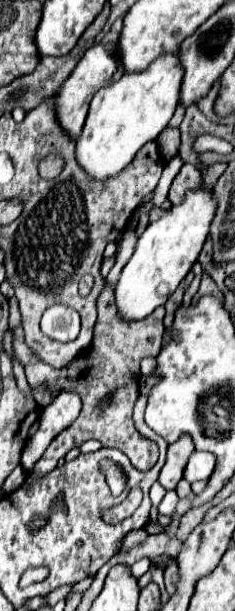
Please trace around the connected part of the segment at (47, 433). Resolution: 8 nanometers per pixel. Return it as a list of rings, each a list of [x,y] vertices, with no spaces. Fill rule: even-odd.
[[[61,392],[53,404],[49,404],[47,408],[43,408],[43,422],[39,426],[39,430],[31,436],[25,452],[23,452],[23,468],[29,476],[29,472],[33,472],[33,464],[37,464],[39,454],[45,452],[45,448],[49,446],[49,442],[53,440],[53,436],[57,436],[59,432],[63,432],[65,428],[69,428],[69,424],[73,424],[73,420],[79,416],[81,412],[81,398],[77,398],[77,392]]]

